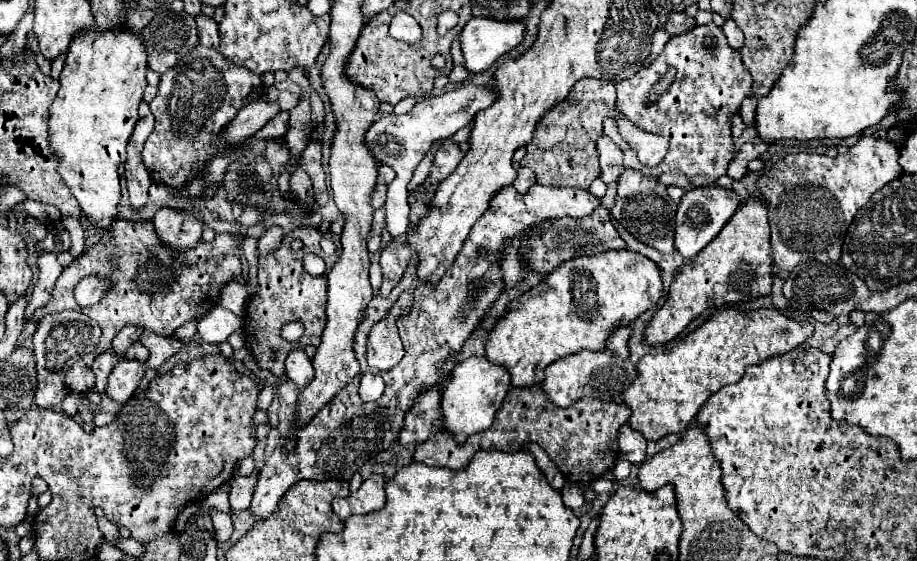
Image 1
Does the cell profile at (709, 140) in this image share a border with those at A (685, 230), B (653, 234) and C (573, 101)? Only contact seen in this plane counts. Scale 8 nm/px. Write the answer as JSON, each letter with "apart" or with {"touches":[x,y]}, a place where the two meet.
{"A":{"touches":[704,185]},"B":{"touches":[640,171]},"C":{"touches":[616,97]}}

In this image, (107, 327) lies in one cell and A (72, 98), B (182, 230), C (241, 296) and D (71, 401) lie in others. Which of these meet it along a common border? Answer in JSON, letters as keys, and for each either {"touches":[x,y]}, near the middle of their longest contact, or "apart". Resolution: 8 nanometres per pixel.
{"A":{"touches":[111,228]},"B":{"touches":[167,244]},"C":{"touches":[222,289]},"D":{"touches":[76,391]}}

